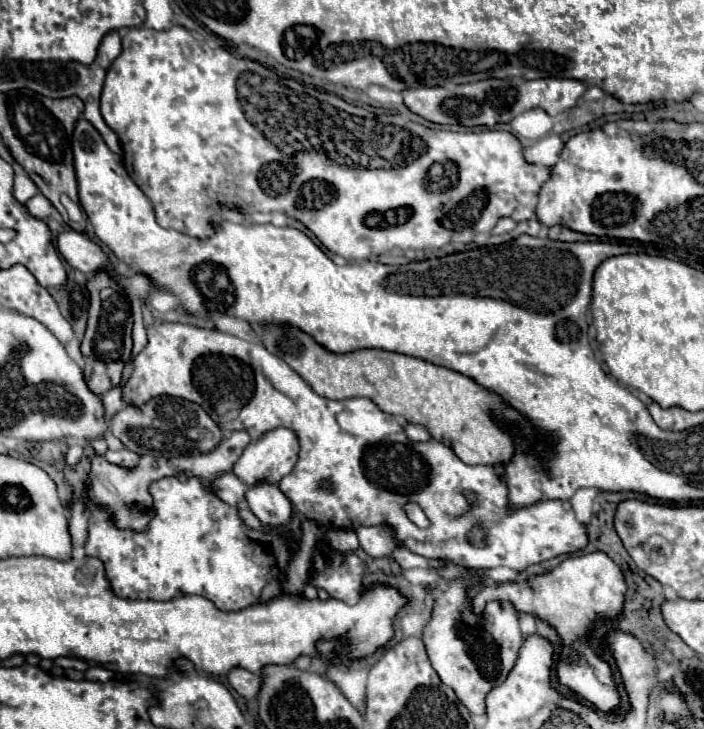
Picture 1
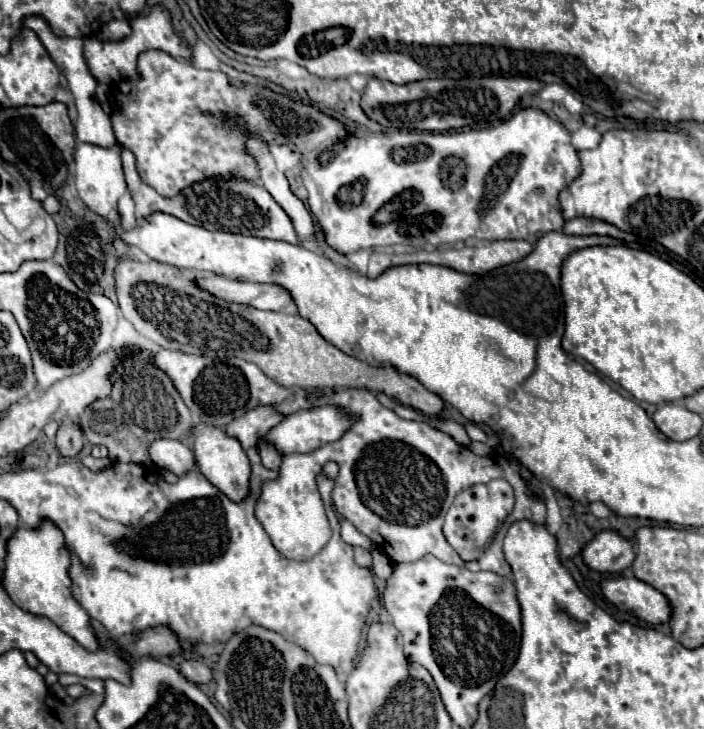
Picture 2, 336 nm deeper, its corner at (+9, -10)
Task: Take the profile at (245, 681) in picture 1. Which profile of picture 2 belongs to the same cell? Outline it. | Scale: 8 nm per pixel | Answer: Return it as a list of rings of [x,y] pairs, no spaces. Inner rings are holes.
[[[184,660],[180,662],[180,672],[194,684],[208,684],[212,680],[212,672],[204,662]]]

